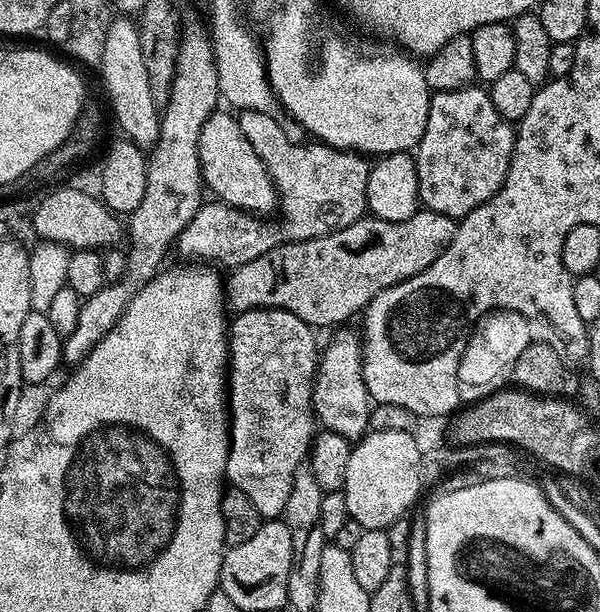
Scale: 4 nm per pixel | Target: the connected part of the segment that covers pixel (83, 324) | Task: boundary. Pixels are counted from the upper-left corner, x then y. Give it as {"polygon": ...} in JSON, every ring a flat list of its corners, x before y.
{"polygon":[[184,16,179,30,179,50,172,91,167,105,161,109,157,143,147,158,145,195,139,206,129,215,131,249,126,250,125,275,103,285,97,295,83,298,77,327,73,327,73,331,63,342,64,362,84,361,95,344,119,322,135,290,145,287,145,283,149,283,160,272,167,252,170,249,172,252,181,231,185,231,193,215,197,215,199,206,204,204,205,186,199,166,199,132,203,122,216,112,218,105,215,104,220,104,220,101,215,50,211,48,211,36,204,18,202,21,199,17]]}

